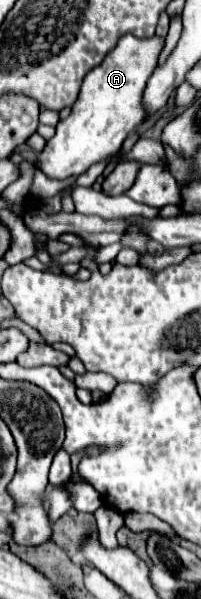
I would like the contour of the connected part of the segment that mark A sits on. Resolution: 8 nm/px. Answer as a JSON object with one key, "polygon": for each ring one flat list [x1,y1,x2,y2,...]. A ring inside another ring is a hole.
{"polygon":[[126,34,104,62,86,74,80,96,72,106,72,114,58,122,56,134,46,142,32,164,52,180,66,180,84,174,92,164,114,156,122,148,126,136,144,120,142,92,156,68,162,46,164,38,152,36,140,40]]}

